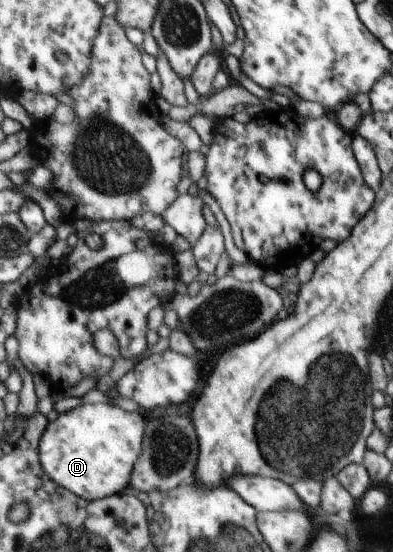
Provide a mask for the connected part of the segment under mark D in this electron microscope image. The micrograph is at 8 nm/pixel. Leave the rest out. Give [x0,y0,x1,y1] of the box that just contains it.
[38,403,146,501]

